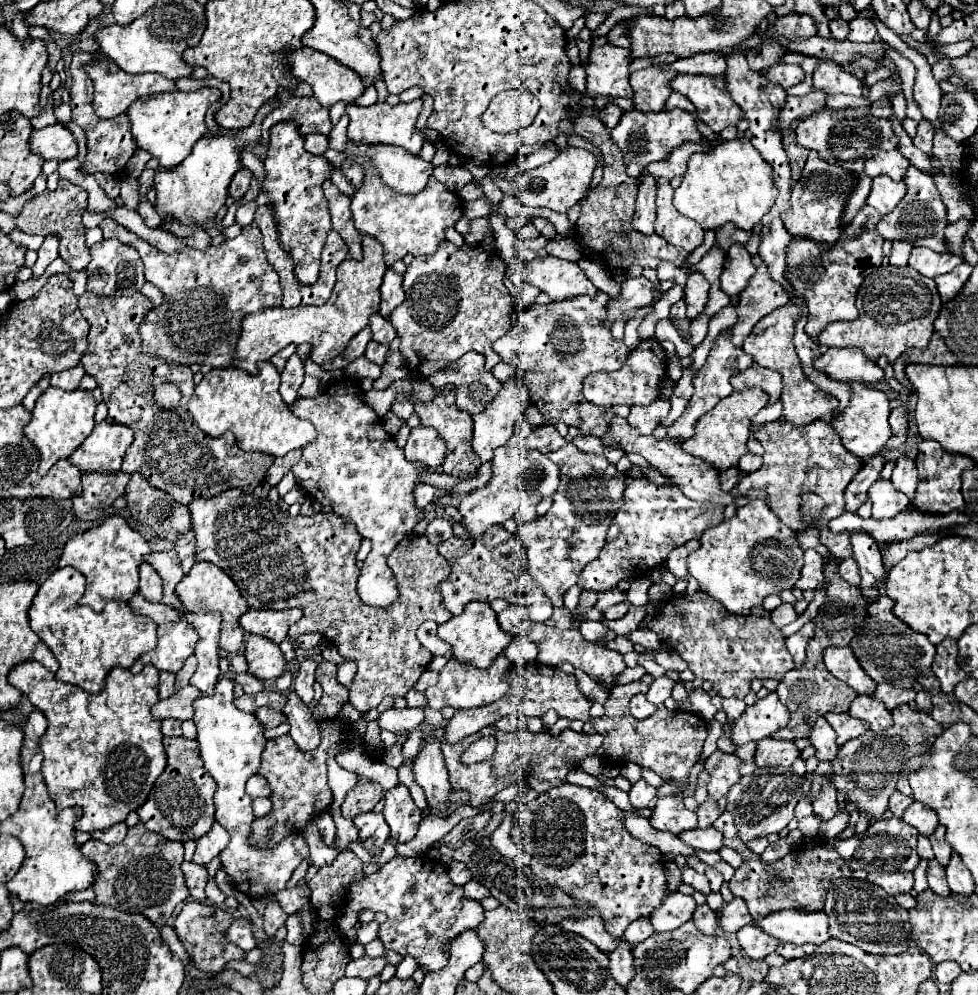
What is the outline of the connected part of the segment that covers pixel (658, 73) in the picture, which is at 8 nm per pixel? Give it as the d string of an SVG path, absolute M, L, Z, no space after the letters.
M649 66L637 70L629 76L629 84L633 88L633 108L641 112L659 112L665 108L669 98L669 80L675 72Z

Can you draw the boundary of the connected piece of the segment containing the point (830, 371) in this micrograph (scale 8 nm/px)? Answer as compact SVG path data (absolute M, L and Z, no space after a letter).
M829 348L821 358L815 360L815 370L827 374L833 380L877 384L883 378L883 370L859 348Z

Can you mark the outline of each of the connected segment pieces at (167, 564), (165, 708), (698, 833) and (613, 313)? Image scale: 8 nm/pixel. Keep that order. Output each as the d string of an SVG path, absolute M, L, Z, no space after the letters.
M173 550L169 552L153 552L149 556L145 556L147 562L153 562L153 566L157 568L161 580L163 580L163 604L179 610L181 616L187 614L187 610L183 608L183 604L179 602L177 594L175 594L175 584L177 580L181 580L185 576L183 568L181 568L181 562L177 558L177 554Z
M185 686L177 690L169 700L159 700L151 712L155 718L165 720L165 718L177 718L177 720L191 720L193 718L193 702L201 696L197 688Z
M713 826L707 830L695 828L689 832L681 832L679 838L695 850L719 850L723 846L723 834Z
M645 276L625 280L623 288L621 288L621 298L609 300L609 316L607 316L605 324L611 326L615 322L615 318L621 314L627 318L633 318L639 308L647 306L653 300L653 288L655 288L655 284L651 280L647 280Z

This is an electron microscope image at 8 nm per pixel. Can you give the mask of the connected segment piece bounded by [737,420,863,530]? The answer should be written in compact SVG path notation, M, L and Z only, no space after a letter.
M815 420L807 426L793 426L789 422L769 422L759 432L755 432L755 438L763 444L763 466L751 474L745 474L741 482L737 484L739 494L747 494L753 488L763 488L769 494L771 510L793 530L801 530L803 522L797 522L801 518L799 514L799 500L803 494L817 494L823 498L825 506L821 510L821 526L827 526L829 520L837 518L845 510L843 492L847 484L855 478L855 474L863 468L863 460L853 456L851 452L845 452L841 448L841 440L837 440L837 434L829 428L827 422Z

